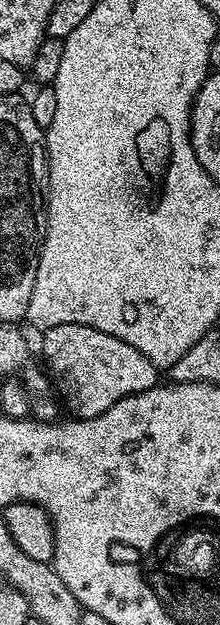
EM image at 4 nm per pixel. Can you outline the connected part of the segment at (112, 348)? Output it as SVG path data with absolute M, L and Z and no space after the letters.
M59 324L40 337L52 389L73 418L94 418L107 412L111 404L158 385L159 367L151 364L139 348L131 348L131 344L119 340L119 336L107 336L99 328L87 328L83 324Z

